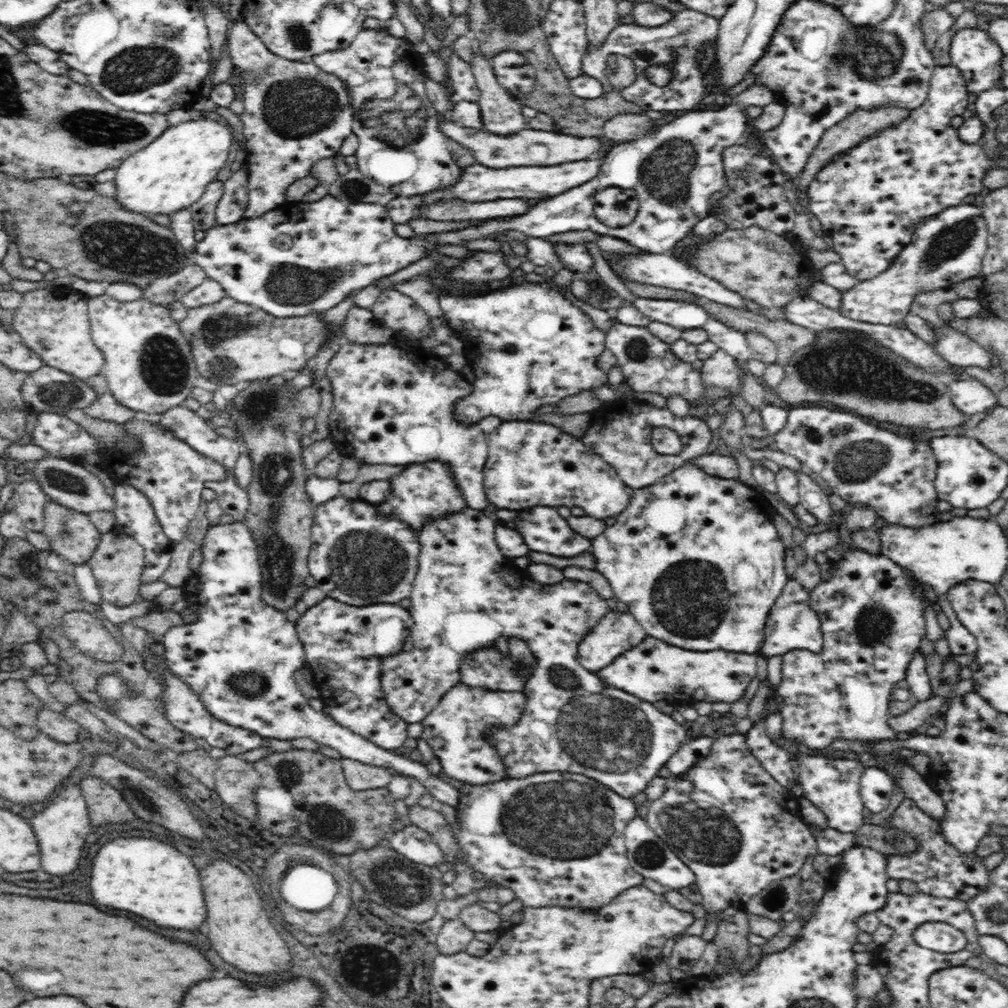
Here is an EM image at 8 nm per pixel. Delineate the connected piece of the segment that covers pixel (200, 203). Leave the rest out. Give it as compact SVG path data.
M215 181L206 186L204 194L192 206L189 206L195 230L207 231L215 227L216 206L222 198L224 186L222 182Z

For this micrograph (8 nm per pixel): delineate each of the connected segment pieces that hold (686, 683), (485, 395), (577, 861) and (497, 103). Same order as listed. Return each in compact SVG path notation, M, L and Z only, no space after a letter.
M647 636L641 644L618 656L612 664L596 675L611 687L616 687L653 703L665 700L675 705L693 705L695 702L734 702L744 696L748 684L757 676L758 654L742 654L714 650L692 652L671 646L662 640Z
M557 268L557 273L550 277L548 281L544 281L540 278L531 278L529 282L525 282L520 285L512 285L506 288L492 290L485 294L477 294L472 296L455 296L451 294L440 294L438 302L444 315L446 315L445 322L447 322L449 328L451 328L456 337L463 341L464 352L468 352L468 356L465 356L468 365L472 368L473 376L472 384L474 391L470 396L465 399L460 399L454 405L453 417L462 424L481 424L486 422L489 416L499 417L503 421L526 421L534 420L534 412L540 406L544 404L556 404L560 400L568 398L568 396L578 395L580 392L598 389L608 384L608 375L602 371L597 365L598 356L602 354L605 349L605 334L600 331L596 325L592 322L592 319L584 313L579 307L572 305L570 299L566 297L566 290L569 290L570 283L573 279L574 272L564 268Z
M542 772L526 776L522 779L506 778L481 785L462 783L459 789L459 803L457 804L457 823L453 826L453 831L455 832L455 840L457 840L459 844L463 858L446 858L442 847L432 839L432 835L422 830L422 827L412 824L406 825L399 831L395 831L392 838L390 838L390 844L400 856L406 857L416 865L425 864L428 867L438 867L442 862L446 862L451 869L454 869L454 863L456 861L463 861L465 864L468 864L470 869L480 872L480 874L504 886L504 888L510 888L515 896L523 902L523 906L540 908L540 906L552 904L554 906L579 908L580 910L598 910L598 908L610 904L610 902L612 902L620 892L624 892L626 888L642 885L642 881L644 880L642 875L631 868L631 864L627 859L627 848L623 836L627 824L637 816L637 810L634 805L632 798L628 799L624 796L618 796L616 792L600 784L600 782L593 778L582 774L572 774L570 772Z
M474 53L470 64L480 89L477 104L483 131L497 136L514 136L528 128L528 119L522 114L522 104L496 81L491 60Z

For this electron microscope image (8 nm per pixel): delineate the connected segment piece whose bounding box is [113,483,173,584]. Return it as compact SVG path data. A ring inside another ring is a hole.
M115 483L113 496L116 499L116 508L113 512L117 524L123 526L124 532L136 539L136 542L145 550L144 568L140 574L140 582L148 584L159 580L169 567L173 553L173 542L166 536L162 525L158 522L158 517L154 514L154 507L144 493L128 483Z

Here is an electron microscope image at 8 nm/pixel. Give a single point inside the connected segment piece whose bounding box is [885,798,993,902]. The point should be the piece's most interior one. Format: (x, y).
(939, 869)

